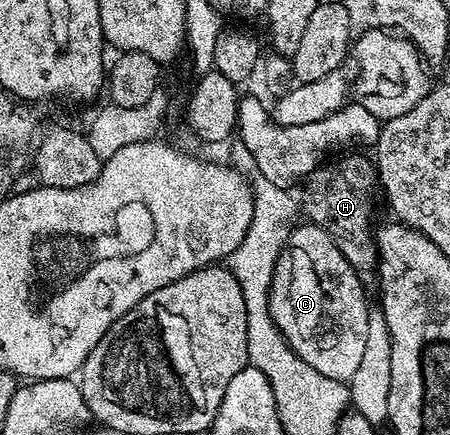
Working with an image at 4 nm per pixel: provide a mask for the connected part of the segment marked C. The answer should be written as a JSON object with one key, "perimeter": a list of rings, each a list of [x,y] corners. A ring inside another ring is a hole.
{"perimeter":[[[307,222],[292,229],[277,258],[269,287],[268,308],[277,329],[298,359],[309,363],[319,374],[348,382],[365,353],[367,304],[370,300],[364,295],[366,289],[360,282],[360,275],[350,266],[350,262],[346,262],[346,258],[342,258],[342,250],[334,246],[334,238],[330,238],[326,230]]]}

